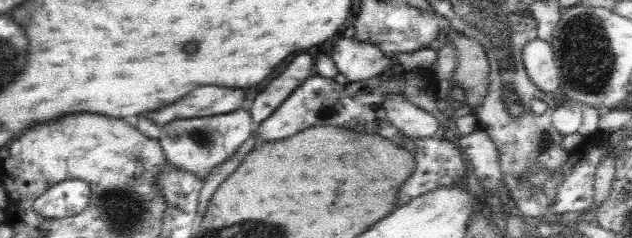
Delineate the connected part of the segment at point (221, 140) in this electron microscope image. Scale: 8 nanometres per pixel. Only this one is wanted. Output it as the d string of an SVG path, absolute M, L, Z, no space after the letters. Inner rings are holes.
M243 109L233 113L215 114L213 117L175 118L161 127L157 140L167 164L195 172L204 180L212 167L231 156L235 149L251 135L253 127L249 119L250 114Z

